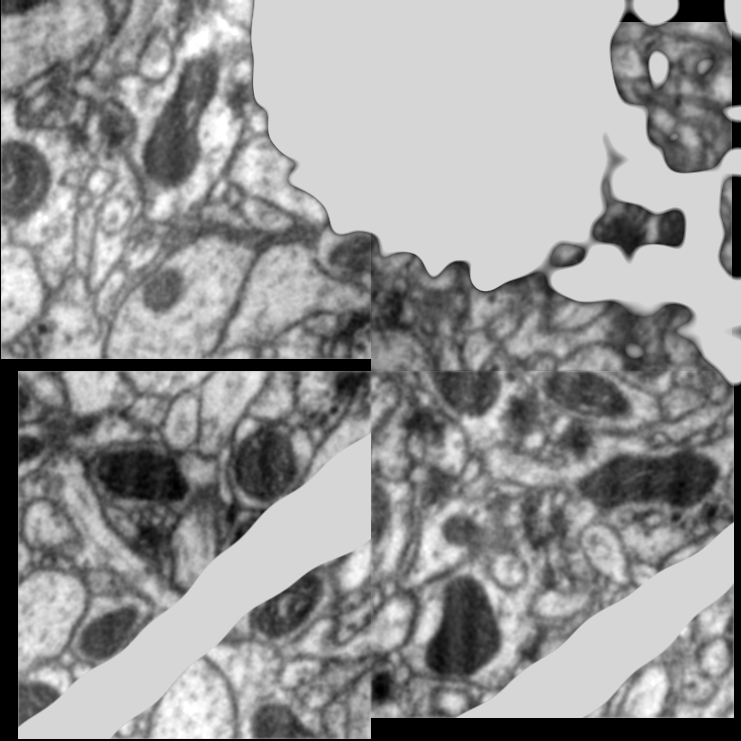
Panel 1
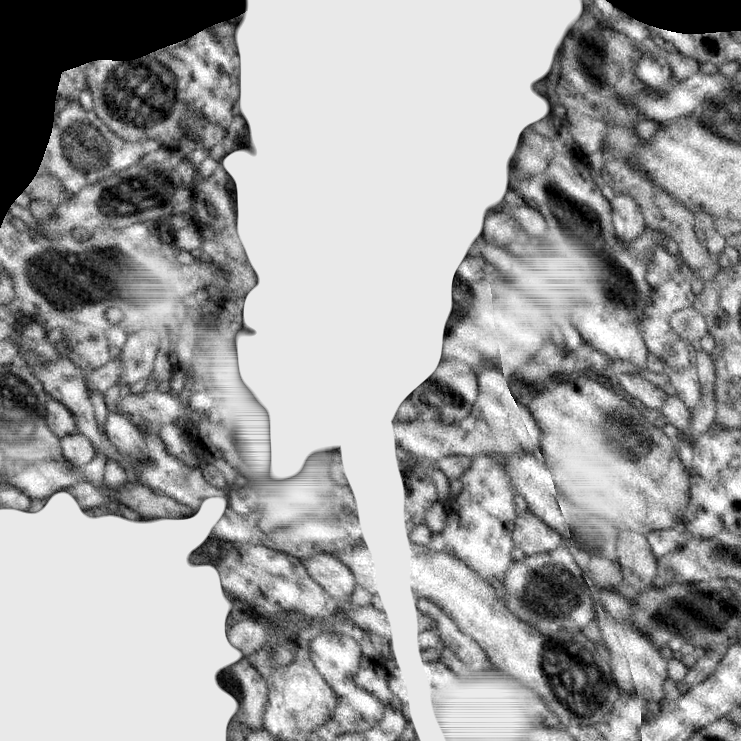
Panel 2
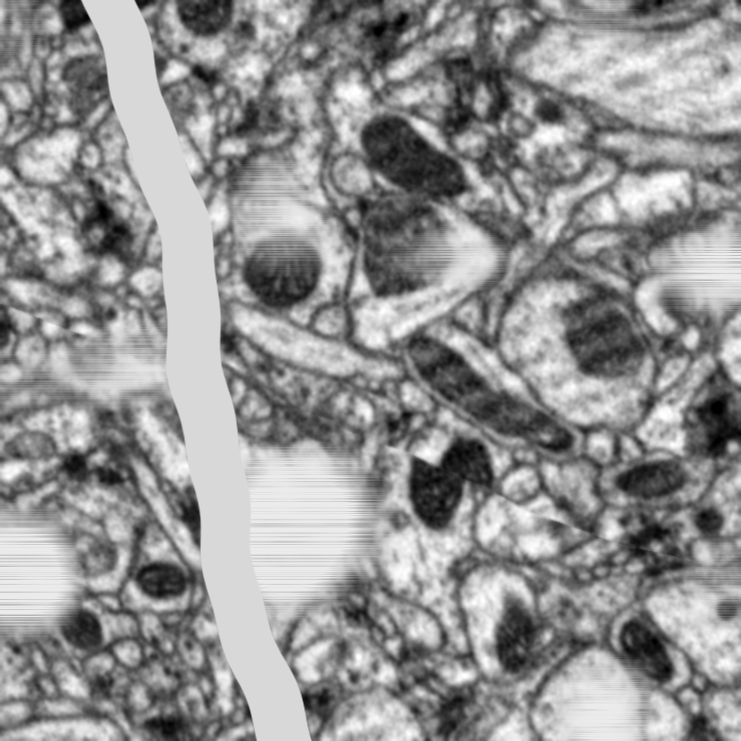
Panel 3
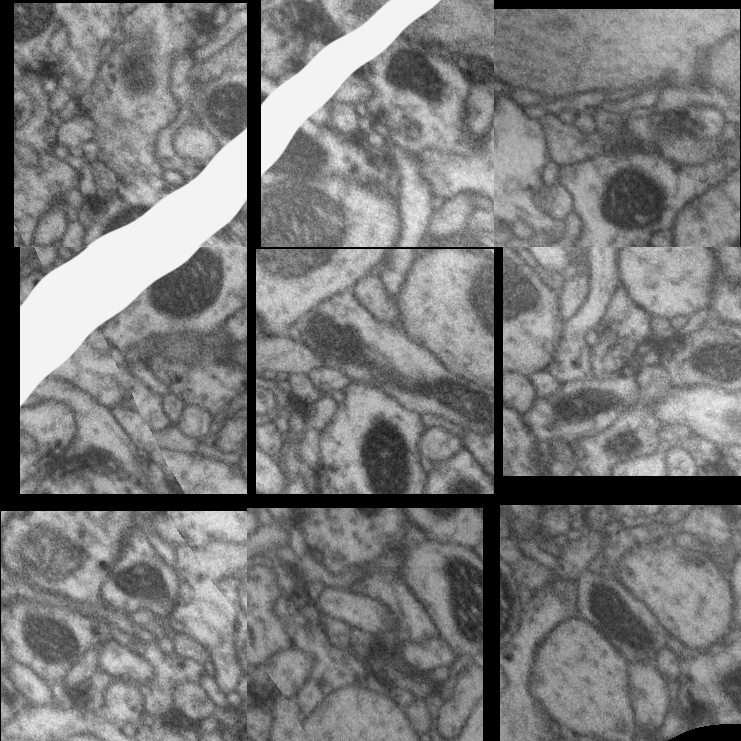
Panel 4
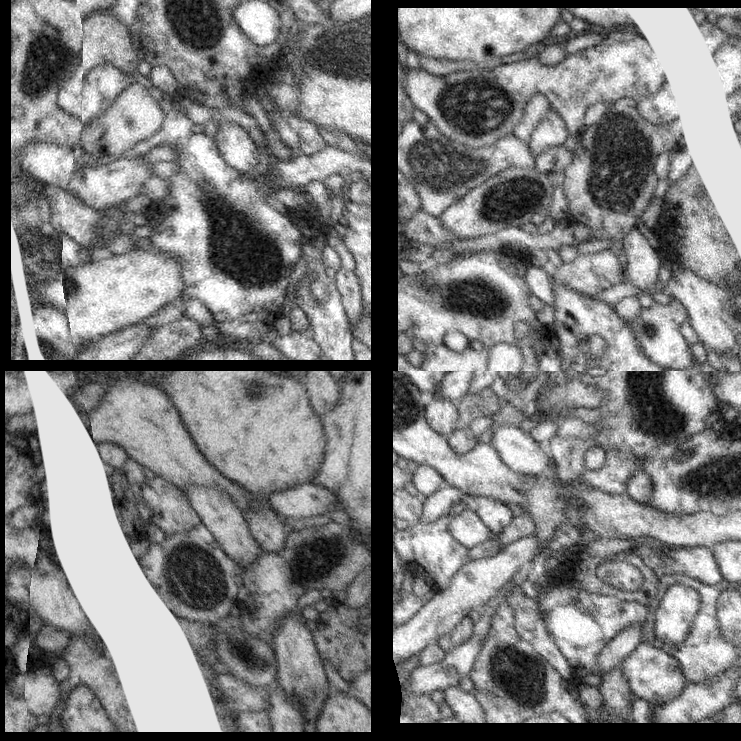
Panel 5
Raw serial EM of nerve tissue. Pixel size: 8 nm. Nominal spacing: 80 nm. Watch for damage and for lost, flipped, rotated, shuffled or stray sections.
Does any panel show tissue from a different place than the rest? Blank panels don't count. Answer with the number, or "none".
none

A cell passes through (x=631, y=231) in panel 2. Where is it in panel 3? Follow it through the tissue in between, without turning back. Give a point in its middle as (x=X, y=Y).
(x=548, y=207)

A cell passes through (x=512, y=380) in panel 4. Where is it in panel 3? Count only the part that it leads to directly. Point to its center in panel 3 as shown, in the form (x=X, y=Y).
(x=600, y=443)

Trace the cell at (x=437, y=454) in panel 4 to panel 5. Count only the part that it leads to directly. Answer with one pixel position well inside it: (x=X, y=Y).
(x=171, y=510)

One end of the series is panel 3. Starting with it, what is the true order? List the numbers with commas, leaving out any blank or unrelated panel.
3, 4, 2, 1, 5

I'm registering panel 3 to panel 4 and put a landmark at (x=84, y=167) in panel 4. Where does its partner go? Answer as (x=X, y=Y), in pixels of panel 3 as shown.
(x=243, y=181)

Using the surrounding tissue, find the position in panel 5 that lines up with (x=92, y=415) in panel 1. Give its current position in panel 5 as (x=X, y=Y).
(x=357, y=486)

